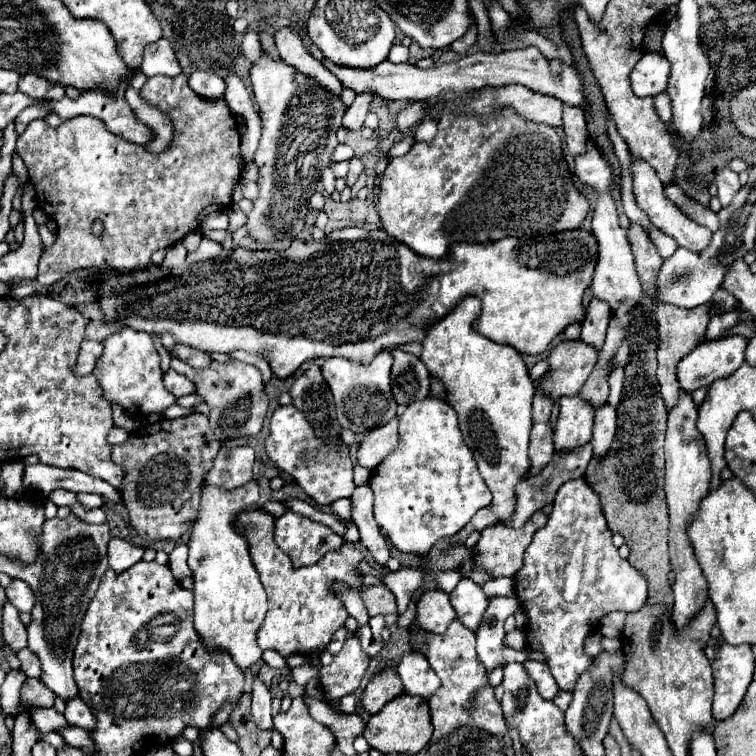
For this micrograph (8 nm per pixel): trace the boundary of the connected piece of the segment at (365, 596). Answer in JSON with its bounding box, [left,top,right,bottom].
[360,586,396,618]

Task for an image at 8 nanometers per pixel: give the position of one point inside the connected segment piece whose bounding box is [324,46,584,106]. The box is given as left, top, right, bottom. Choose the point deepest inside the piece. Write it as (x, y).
(528, 67)

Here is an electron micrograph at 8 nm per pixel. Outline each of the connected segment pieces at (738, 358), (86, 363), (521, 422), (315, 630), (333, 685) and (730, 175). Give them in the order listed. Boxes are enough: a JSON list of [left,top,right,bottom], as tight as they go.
[[678,336,748,392],[72,340,102,376],[420,298,534,546],[236,510,364,658],[310,638,370,700],[716,166,740,206]]

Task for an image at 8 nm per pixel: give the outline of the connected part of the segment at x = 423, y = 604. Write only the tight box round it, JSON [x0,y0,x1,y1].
[416,590,458,634]

